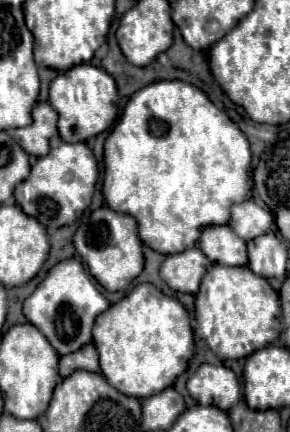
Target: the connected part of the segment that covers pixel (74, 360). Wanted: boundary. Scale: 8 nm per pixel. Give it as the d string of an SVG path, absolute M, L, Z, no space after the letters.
M84 344L80 350L60 356L60 376L66 378L74 370L88 370L88 372L100 372L98 366L98 354L92 344Z

